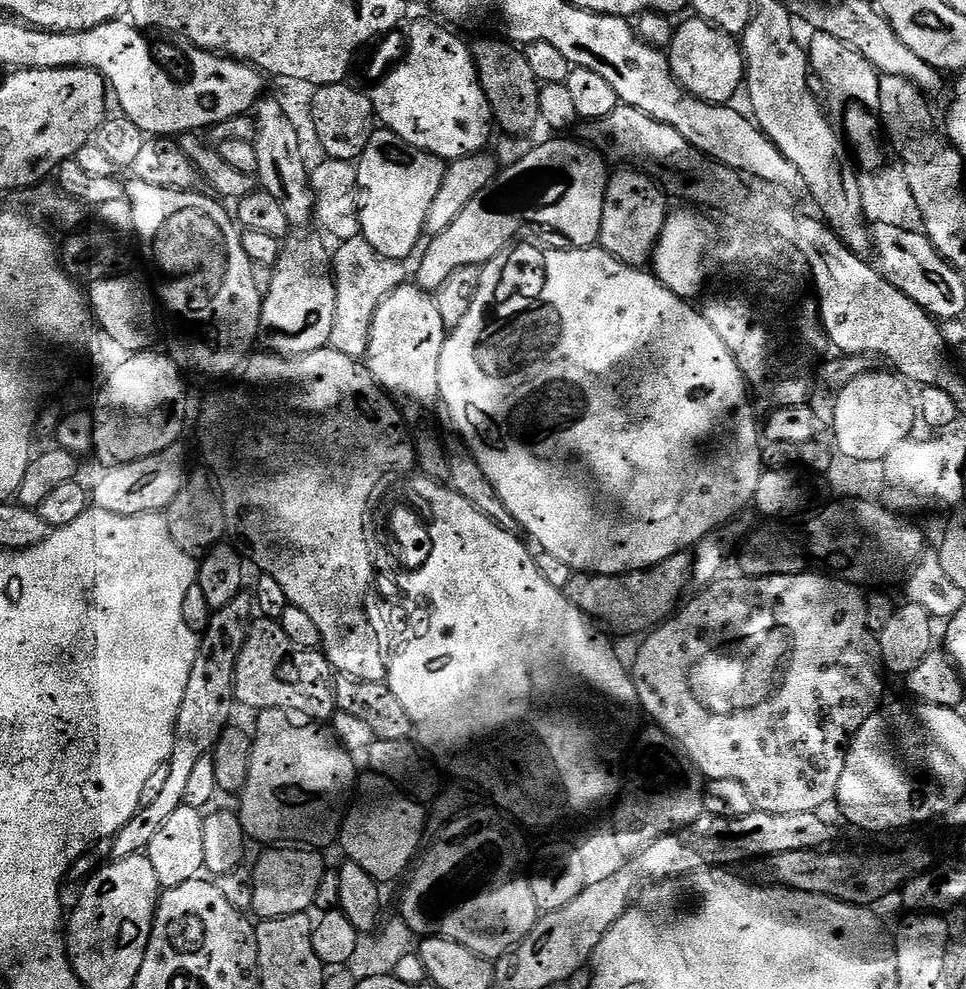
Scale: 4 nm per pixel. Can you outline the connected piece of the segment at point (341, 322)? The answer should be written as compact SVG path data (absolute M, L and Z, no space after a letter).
M358 235L343 241L331 257L332 274L336 282L336 305L334 306L334 330L330 330L330 346L346 358L363 361L368 355L370 326L378 306L395 288L405 283L405 265L398 260L387 260Z

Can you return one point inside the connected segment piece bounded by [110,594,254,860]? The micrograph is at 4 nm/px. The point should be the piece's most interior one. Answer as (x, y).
(207, 705)

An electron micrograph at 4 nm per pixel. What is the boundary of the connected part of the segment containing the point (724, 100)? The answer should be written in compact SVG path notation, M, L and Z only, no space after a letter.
M699 18L675 25L672 42L666 48L672 76L697 100L708 104L727 105L744 84L744 53L737 37Z

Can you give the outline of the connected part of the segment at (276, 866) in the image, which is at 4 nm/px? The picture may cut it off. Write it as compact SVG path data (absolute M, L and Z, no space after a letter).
M280 846L277 852L268 852L256 864L256 876L254 872L254 891L252 893L251 907L256 908L257 917L273 920L275 916L292 916L296 912L307 913L316 902L316 887L320 884L320 878L326 871L326 865L320 861L316 852L291 852L291 847Z

